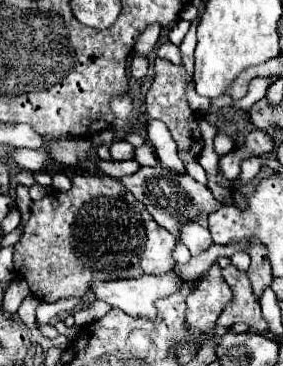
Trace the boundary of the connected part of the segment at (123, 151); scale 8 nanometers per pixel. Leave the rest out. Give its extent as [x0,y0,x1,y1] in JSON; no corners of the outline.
[109,141,135,161]

